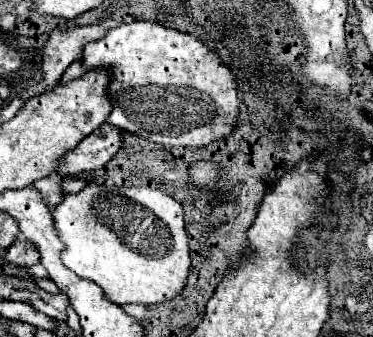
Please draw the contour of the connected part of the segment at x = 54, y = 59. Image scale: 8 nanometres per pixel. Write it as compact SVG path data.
M93 24L93 26L83 26L83 28L79 26L79 28L71 28L71 30L53 30L41 50L43 78L35 86L23 88L19 92L21 100L27 102L29 98L35 98L39 94L53 90L61 82L61 76L65 74L69 64L73 64L75 60L81 58L83 44L101 38L105 32L107 32L107 28L103 24Z

